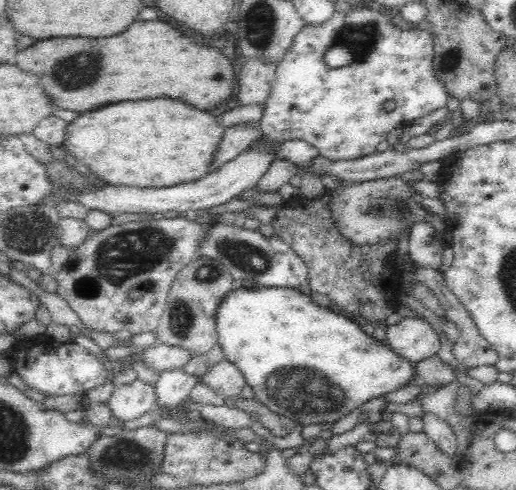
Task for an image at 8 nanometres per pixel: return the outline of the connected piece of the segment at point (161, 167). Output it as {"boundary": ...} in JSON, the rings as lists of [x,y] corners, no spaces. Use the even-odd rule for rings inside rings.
{"boundary":[[[158,97],[144,101],[120,101],[116,105],[104,105],[94,111],[79,112],[79,116],[69,123],[62,144],[65,145],[64,149],[87,165],[89,171],[96,173],[96,177],[104,183],[157,188],[204,177],[224,133],[225,129],[217,123],[210,111],[200,111],[170,97]]]}

